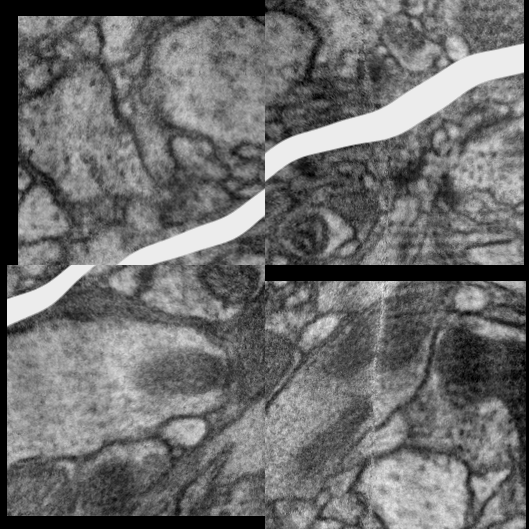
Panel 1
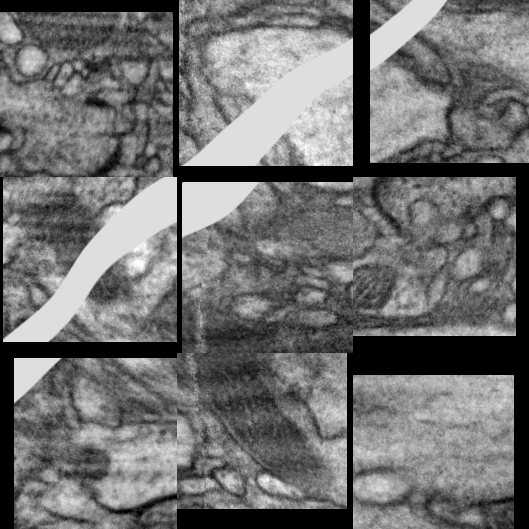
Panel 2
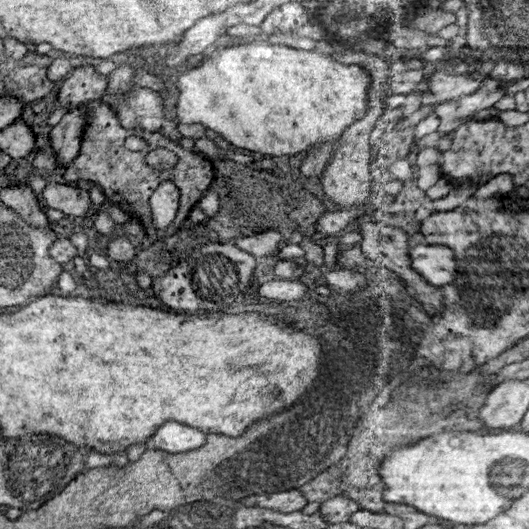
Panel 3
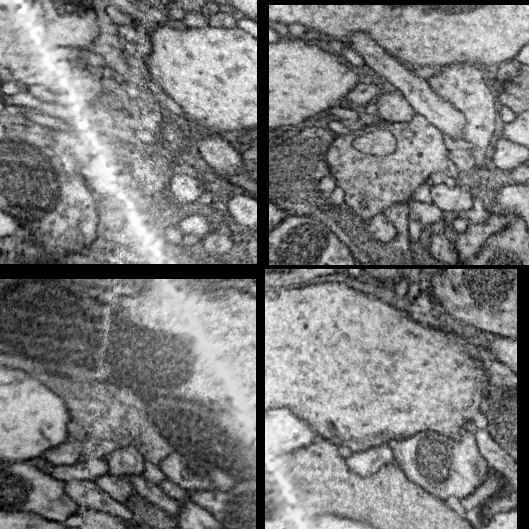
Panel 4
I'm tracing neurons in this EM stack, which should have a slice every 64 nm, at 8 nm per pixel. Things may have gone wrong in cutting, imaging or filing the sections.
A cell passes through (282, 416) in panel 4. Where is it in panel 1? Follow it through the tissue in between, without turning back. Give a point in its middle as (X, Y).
(187, 432)

